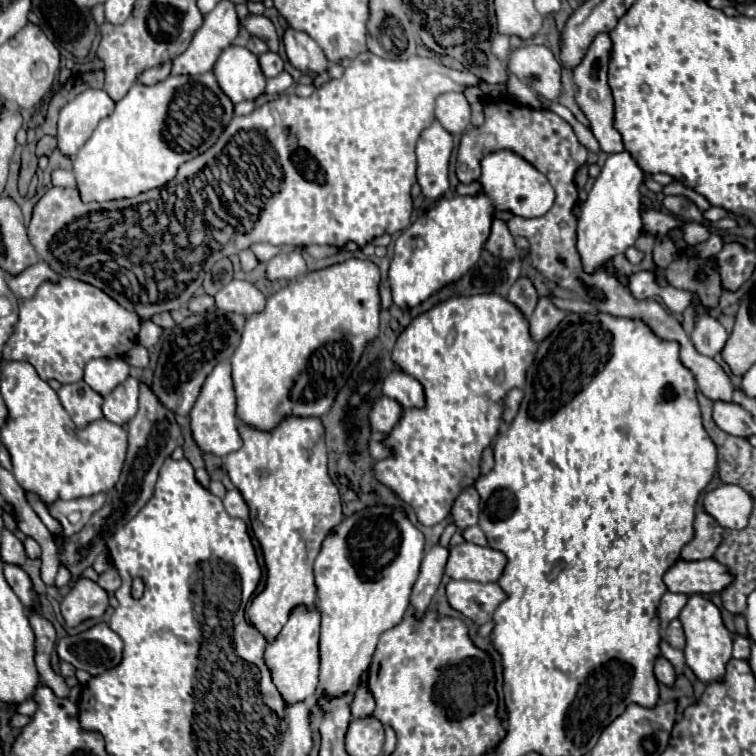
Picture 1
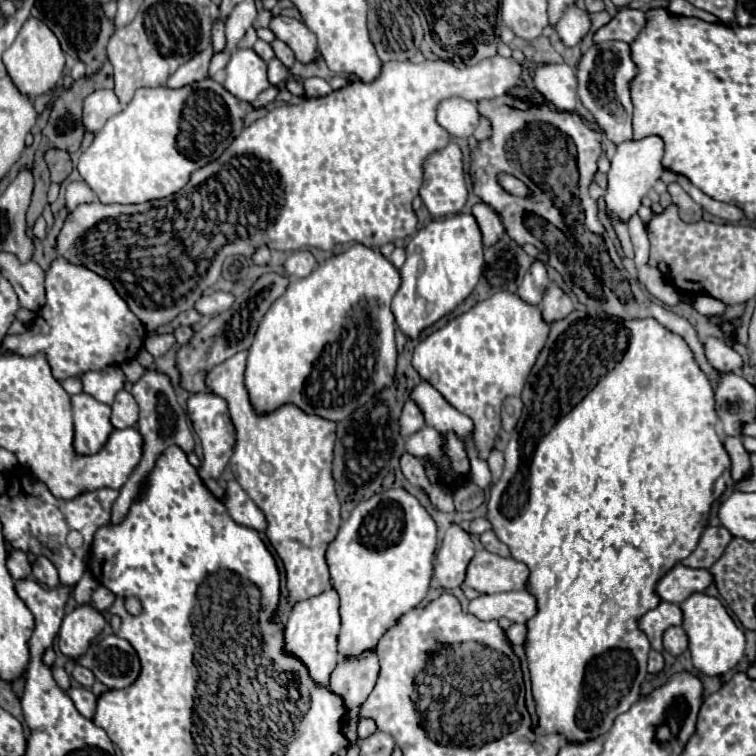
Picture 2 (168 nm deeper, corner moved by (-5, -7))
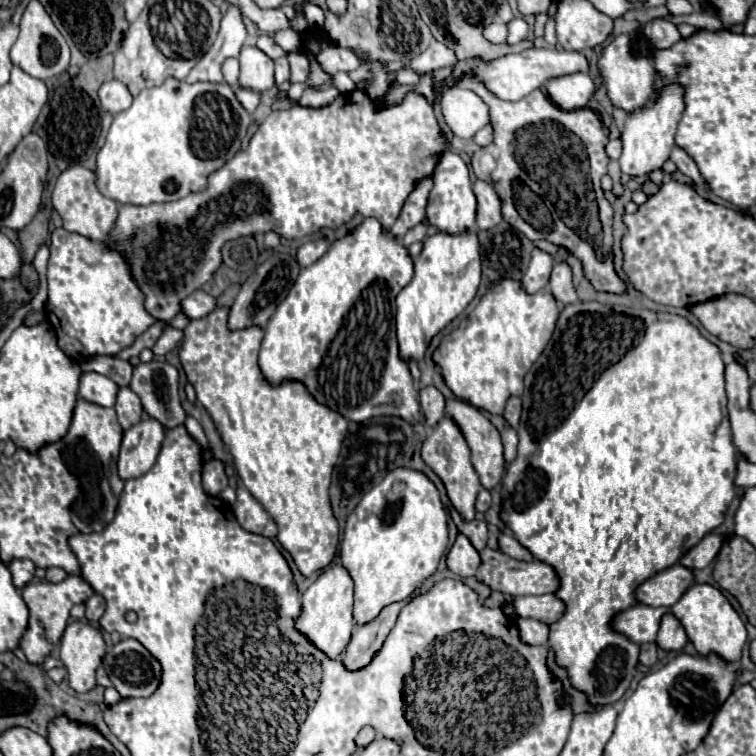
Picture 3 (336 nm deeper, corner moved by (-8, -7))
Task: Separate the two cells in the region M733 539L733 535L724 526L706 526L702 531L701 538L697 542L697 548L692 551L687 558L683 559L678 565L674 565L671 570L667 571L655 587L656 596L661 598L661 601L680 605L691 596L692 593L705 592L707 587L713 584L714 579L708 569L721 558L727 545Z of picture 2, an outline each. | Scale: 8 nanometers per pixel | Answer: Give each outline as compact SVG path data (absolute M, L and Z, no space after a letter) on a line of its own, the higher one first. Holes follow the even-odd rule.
M706 526L697 542L697 548L681 561L682 565L710 569L721 558L731 539L733 539L733 535L726 527Z
M680 562L659 579L655 592L662 602L680 605L692 593L705 592L713 582L708 569L686 567Z

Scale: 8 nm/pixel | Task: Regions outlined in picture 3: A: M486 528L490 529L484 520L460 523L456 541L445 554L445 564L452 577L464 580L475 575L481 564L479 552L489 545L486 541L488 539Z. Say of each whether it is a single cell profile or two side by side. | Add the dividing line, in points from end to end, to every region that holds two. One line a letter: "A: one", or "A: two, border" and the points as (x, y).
A: two, border (459, 532), (470, 541), (478, 552)

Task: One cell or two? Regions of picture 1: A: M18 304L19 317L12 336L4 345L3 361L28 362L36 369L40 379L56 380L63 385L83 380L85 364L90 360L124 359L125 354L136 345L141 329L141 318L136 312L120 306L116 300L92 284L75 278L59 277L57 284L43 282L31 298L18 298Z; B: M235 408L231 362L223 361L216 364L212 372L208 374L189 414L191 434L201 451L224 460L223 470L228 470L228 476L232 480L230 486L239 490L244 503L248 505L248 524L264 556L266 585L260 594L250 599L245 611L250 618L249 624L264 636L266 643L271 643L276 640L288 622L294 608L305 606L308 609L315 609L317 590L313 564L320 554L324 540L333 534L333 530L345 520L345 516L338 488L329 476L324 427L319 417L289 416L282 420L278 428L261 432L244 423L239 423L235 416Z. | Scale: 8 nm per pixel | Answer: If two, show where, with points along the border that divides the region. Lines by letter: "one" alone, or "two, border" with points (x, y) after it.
A: one
B: two, border (239, 423), (238, 430), (242, 444), (238, 449), (230, 452), (224, 459)

